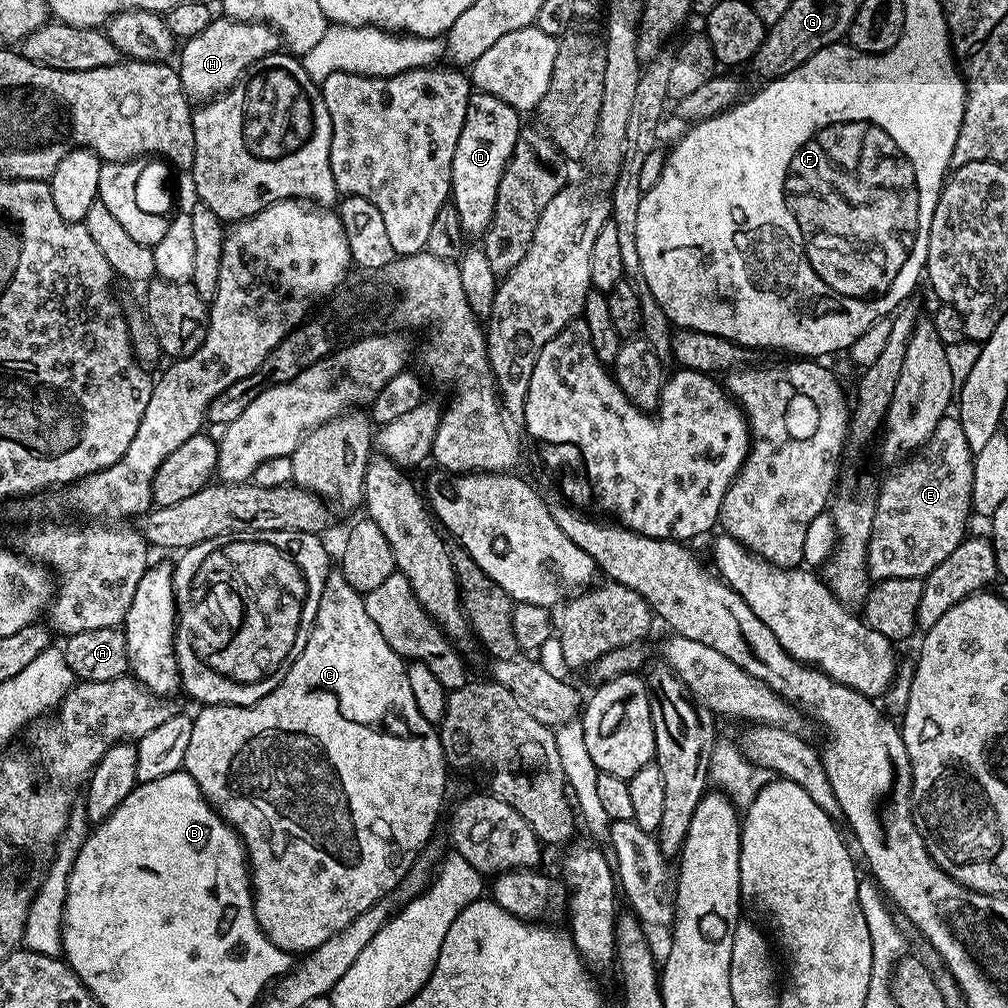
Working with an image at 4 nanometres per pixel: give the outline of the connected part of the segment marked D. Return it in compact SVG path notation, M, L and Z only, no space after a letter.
M473 91L466 106L466 122L462 122L462 134L458 134L458 146L454 146L454 162L452 163L451 203L456 205L460 225L465 237L483 237L490 226L494 214L494 198L498 198L498 182L502 182L502 174L506 170L506 162L510 162L510 154L518 142L518 134L522 127L521 113L516 112L502 98L494 98L494 94Z

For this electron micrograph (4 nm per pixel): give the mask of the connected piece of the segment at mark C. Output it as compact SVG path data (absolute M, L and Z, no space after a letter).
M338 570L329 571L326 586L322 586L322 598L318 598L318 614L312 623L312 629L308 635L306 646L302 650L302 654L298 654L296 661L288 667L288 672L282 678L282 682L277 688L270 690L270 694L266 694L266 698L262 698L250 706L210 704L201 707L199 711L200 713L195 713L192 721L190 746L186 746L186 758L184 759L182 768L183 771L190 774L190 778L194 778L194 782L198 782L198 790L202 790L206 802L215 810L216 815L223 818L240 836L246 853L246 863L252 877L252 905L254 906L254 914L258 918L258 926L262 930L262 934L266 934L266 938L270 938L270 942L274 942L274 946L278 946L283 952L289 954L297 954L296 952L307 954L313 952L315 948L322 946L322 942L326 942L326 938L334 938L334 934L338 934L338 930L350 926L350 922L354 922L354 918L358 918L358 914L370 910L370 906L374 906L379 900L385 899L389 894L395 893L396 889L400 887L400 881L412 869L412 865L420 859L426 848L424 843L431 838L432 831L436 828L436 819L439 818L440 807L444 804L444 787L448 784L450 769L448 763L444 760L444 751L442 750L439 731L430 722L426 722L426 718L422 718L422 714L418 714L418 706L414 703L414 694L410 691L410 678L408 677L404 657L400 656L390 647L386 642L386 638L382 638L382 630L378 630L378 626L374 626L374 621L370 618L370 614L366 614L366 606L364 605L362 593L354 590L354 586L350 586L350 582L344 580L342 573Z

